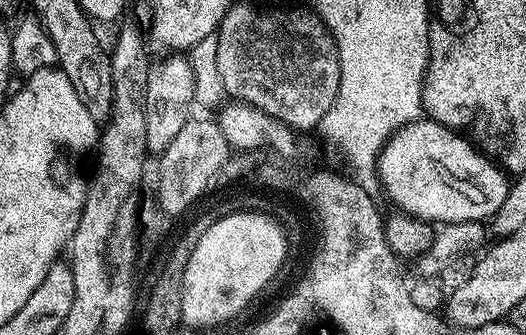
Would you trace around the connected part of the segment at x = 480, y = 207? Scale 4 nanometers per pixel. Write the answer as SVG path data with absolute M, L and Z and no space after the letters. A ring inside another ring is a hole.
M431 119L412 121L393 134L378 158L378 181L379 184L384 184L389 199L396 204L393 206L399 212L409 213L411 217L421 217L429 223L483 222L485 219L491 219L498 207L502 207L510 184L505 170L495 161L485 157L471 140L465 139L457 130L448 129Z

